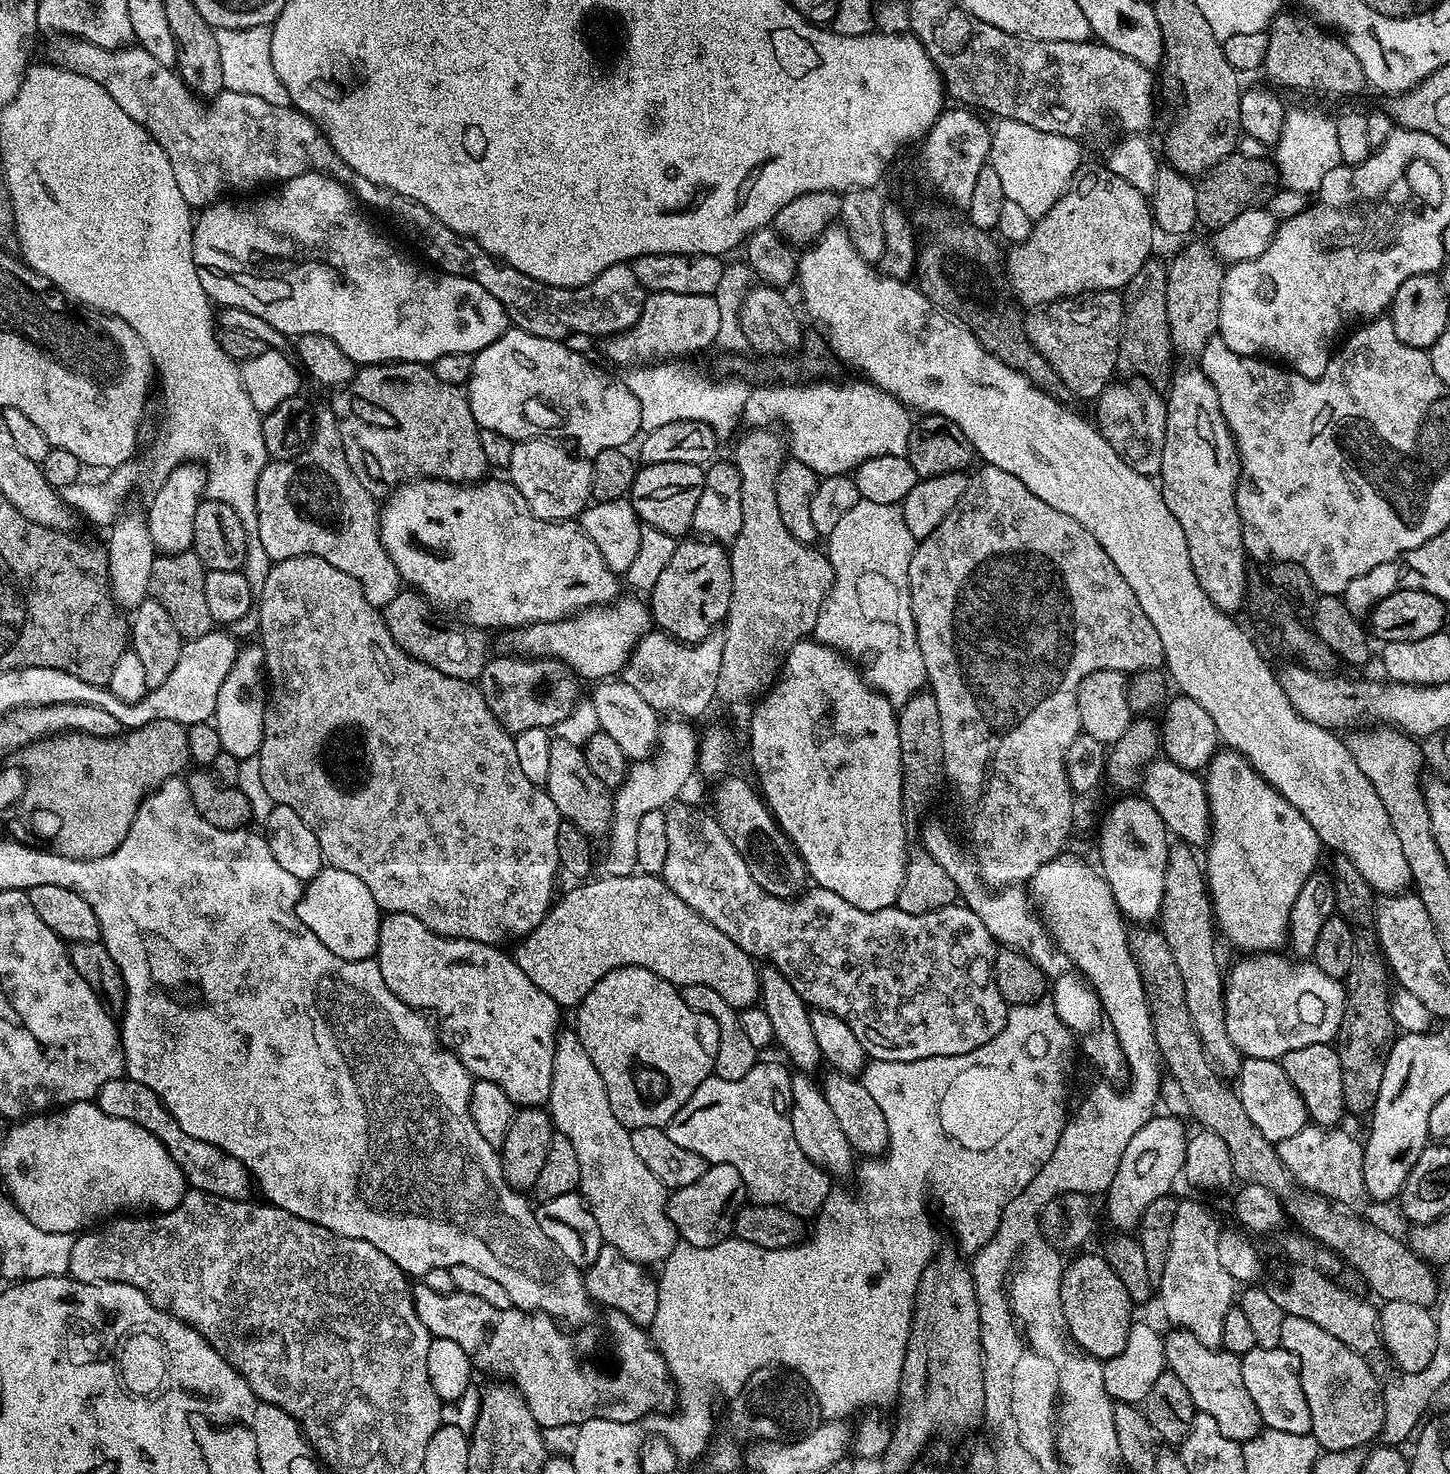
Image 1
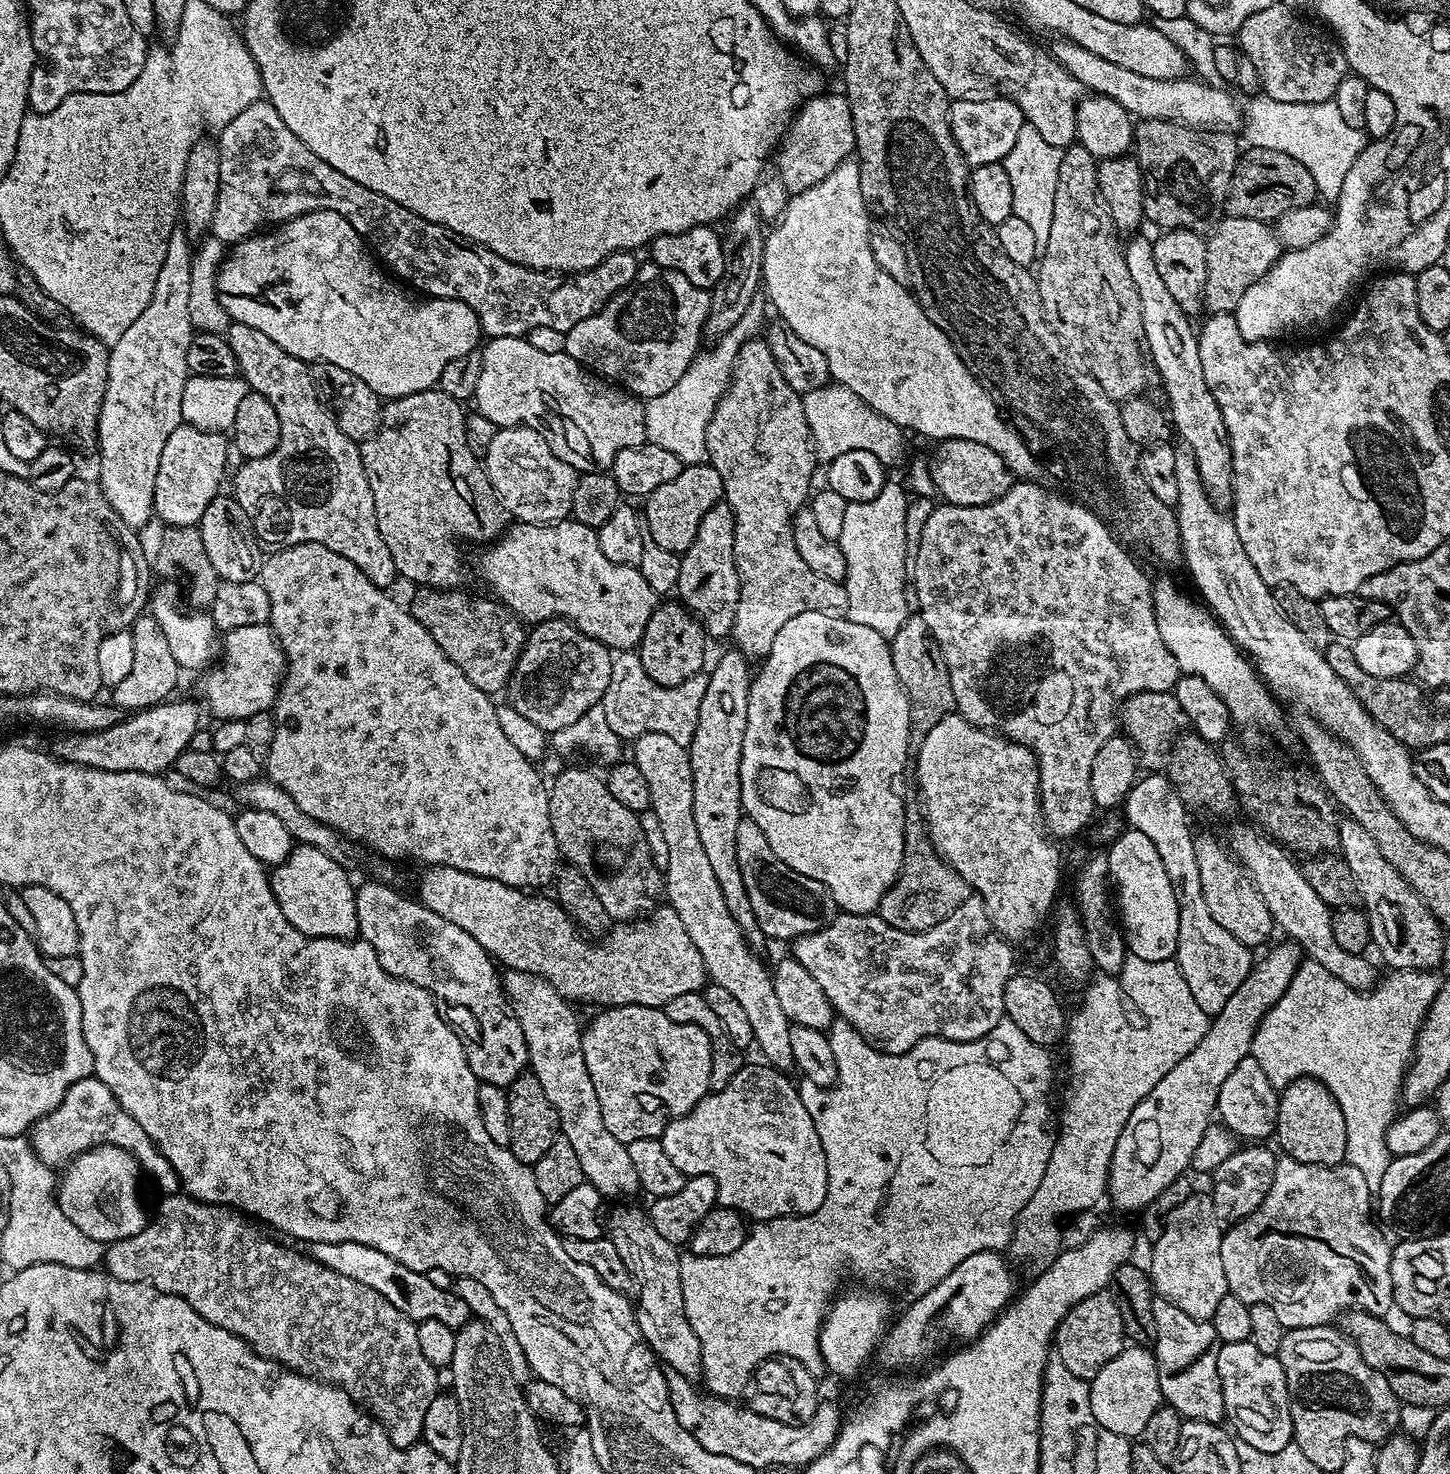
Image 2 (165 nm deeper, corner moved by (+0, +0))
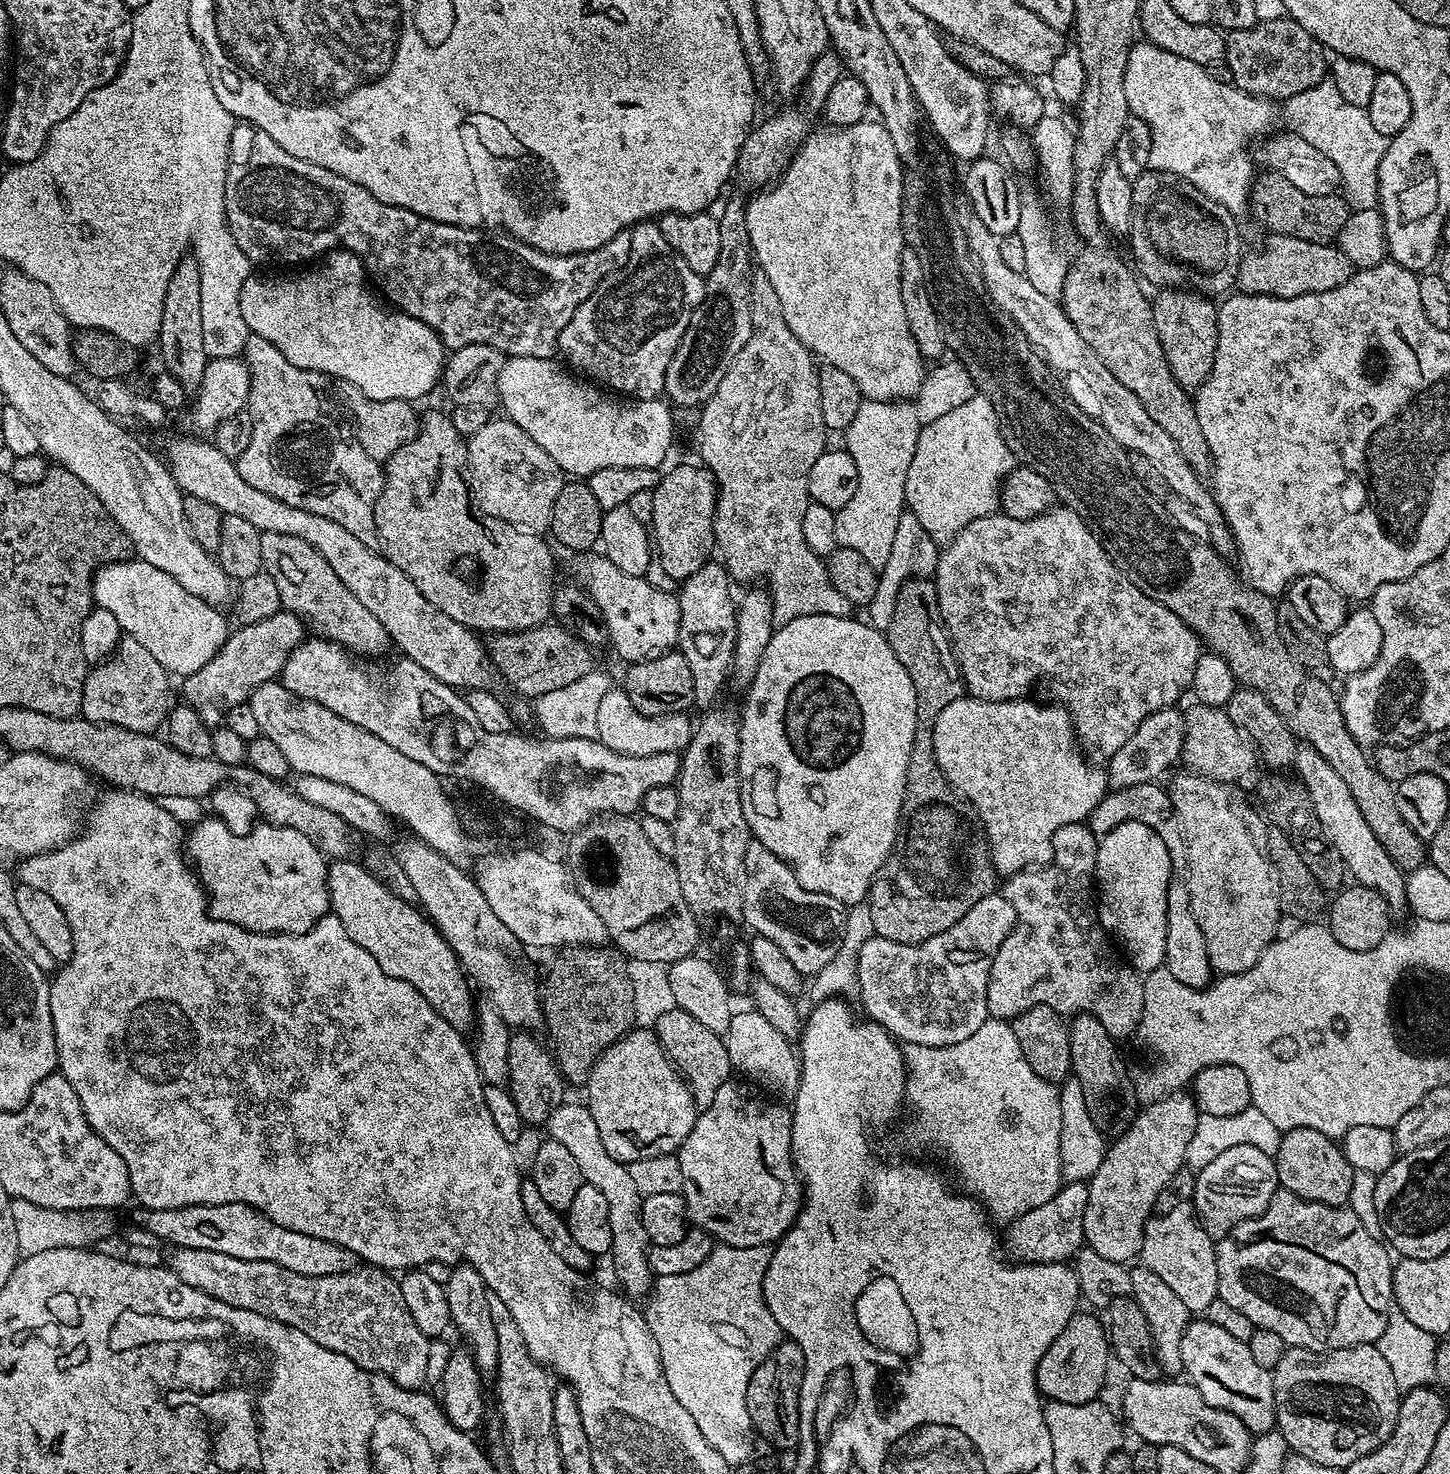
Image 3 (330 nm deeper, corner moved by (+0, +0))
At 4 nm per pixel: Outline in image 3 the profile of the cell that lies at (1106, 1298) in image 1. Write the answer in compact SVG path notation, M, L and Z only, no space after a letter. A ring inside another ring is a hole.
M1077 1311L1070 1322L1066 1322L1062 1334L1054 1338L1050 1350L1046 1350L1046 1354L1042 1354L1042 1362L1038 1362L1036 1388L1045 1401L1085 1404L1096 1400L1104 1388L1104 1375L1108 1372L1110 1361L1108 1334L1099 1315L1084 1311Z

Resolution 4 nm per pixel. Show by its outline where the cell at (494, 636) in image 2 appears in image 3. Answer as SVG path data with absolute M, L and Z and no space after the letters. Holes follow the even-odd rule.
M555 623L538 628L527 628L521 632L498 632L491 637L492 641L487 641L486 651L488 659L495 671L517 692L520 696L530 696L537 698L550 692L559 690L564 686L570 686L580 678L593 672L597 667L596 660L592 657L593 649L579 640L574 632Z

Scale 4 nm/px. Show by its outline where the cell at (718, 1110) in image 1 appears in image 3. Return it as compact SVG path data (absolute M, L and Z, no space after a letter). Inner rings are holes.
M730 1078L714 1094L714 1102L697 1115L694 1130L679 1150L688 1219L713 1241L730 1248L763 1248L780 1241L796 1221L804 1199L792 1154L792 1113L775 1099L763 1100L743 1079Z

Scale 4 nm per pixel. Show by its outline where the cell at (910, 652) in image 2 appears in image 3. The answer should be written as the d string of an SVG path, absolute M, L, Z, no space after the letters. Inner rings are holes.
M931 579L908 580L906 586L902 586L898 603L894 605L894 618L890 618L886 635L894 654L898 654L898 662L906 666L906 674L910 674L910 682L914 682L916 729L906 770L904 805L900 811L900 835L887 862L872 880L866 903L874 922L875 935L890 938L890 942L921 944L926 942L926 938L934 938L934 934L942 934L942 930L950 930L950 926L954 926L954 922L958 922L958 918L962 918L962 914L966 914L966 910L970 910L974 902L982 902L982 898L993 895L998 888L998 873L992 865L992 856L988 853L988 837L985 836L980 821L976 819L976 811L952 787L934 758L934 722L938 714L942 714L942 710L950 706L950 702L965 695L966 689L956 661L956 652L952 648L952 637L949 636L940 613L936 585Z

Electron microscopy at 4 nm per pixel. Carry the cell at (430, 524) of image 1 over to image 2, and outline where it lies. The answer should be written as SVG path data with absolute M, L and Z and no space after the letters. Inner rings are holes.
M571 518L557 520L554 524L516 522L505 527L485 548L488 549L480 556L480 576L492 587L491 595L521 620L568 620L575 628L582 630L582 634L602 642L610 650L632 650L639 645L646 622L650 622L650 614L654 614L656 609L658 593L650 590L639 567L610 562L610 558L602 554L595 528Z

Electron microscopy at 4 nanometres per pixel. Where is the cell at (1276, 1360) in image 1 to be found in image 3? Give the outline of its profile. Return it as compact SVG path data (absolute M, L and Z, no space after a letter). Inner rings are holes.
M1196 1318L1182 1334L1182 1362L1187 1379L1210 1406L1234 1414L1234 1418L1241 1420L1253 1434L1276 1428L1272 1373L1254 1362L1245 1341L1226 1334L1226 1330L1214 1326L1207 1318Z

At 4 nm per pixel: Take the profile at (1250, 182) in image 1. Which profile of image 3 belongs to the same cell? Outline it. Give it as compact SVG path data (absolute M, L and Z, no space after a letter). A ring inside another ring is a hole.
M1264 170L1253 179L1250 193L1250 212L1260 224L1265 224L1269 233L1290 235L1291 238L1313 240L1316 243L1332 242L1337 239L1348 220L1350 204L1343 195L1311 196L1302 194L1298 186L1286 182L1280 172Z

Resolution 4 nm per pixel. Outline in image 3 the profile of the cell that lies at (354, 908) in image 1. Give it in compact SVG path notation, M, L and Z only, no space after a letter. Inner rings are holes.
M200 820L186 836L186 852L204 885L209 899L209 913L216 920L225 920L251 932L308 932L330 912L328 897L328 864L326 857L298 830L279 828L267 822L257 823L250 834L234 834L221 820Z

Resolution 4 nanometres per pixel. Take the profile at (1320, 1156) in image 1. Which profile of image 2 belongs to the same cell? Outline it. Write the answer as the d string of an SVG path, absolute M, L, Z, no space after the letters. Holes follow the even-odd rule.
M1281 1155L1276 1162L1274 1170L1274 1182L1270 1182L1270 1190L1266 1190L1266 1198L1246 1218L1231 1225L1222 1235L1222 1270L1226 1270L1226 1282L1231 1295L1242 1298L1242 1302L1250 1304L1265 1304L1278 1314L1278 1322L1282 1322L1285 1330L1290 1328L1305 1328L1306 1326L1331 1325L1339 1321L1345 1312L1351 1312L1353 1308L1369 1312L1378 1317L1383 1317L1387 1312L1393 1311L1392 1283L1390 1282L1390 1258L1392 1248L1388 1240L1376 1229L1372 1221L1371 1212L1374 1212L1374 1192L1366 1186L1366 1178L1362 1178L1362 1172L1350 1163L1335 1164L1334 1166L1314 1166L1306 1162L1298 1162L1294 1158Z

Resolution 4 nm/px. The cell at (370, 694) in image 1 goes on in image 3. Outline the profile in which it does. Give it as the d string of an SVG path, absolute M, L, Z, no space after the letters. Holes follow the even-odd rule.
M261 532L260 545L263 571L274 578L283 611L292 612L310 624L312 620L323 639L331 640L357 657L380 656L390 648L390 639L382 622L378 622L378 618L374 618L374 614L370 614L370 610L366 610L366 606L362 606L346 586L342 586L342 578L334 574L330 562L326 562L310 542L302 542L302 538L290 534Z

